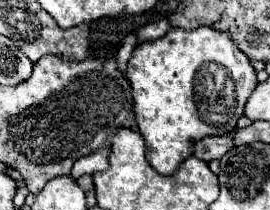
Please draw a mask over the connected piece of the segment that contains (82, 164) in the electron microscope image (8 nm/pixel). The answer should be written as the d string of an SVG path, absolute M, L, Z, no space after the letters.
M100 148L98 152L94 152L90 156L82 156L78 162L74 162L70 176L80 178L82 174L96 174L100 170L106 170L108 168L108 156L110 156L110 148Z

